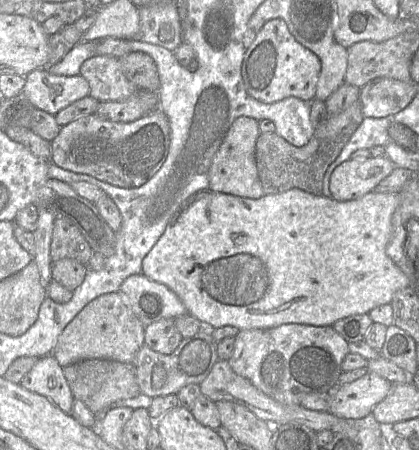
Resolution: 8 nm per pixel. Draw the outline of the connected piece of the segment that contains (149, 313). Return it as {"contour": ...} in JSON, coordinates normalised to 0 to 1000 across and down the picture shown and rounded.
{"contour":[[[339,607],[301,618],[282,649],[346,727],[382,709],[415,709],[446,698],[444,682],[418,649]]]}

